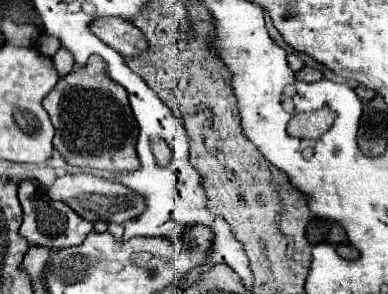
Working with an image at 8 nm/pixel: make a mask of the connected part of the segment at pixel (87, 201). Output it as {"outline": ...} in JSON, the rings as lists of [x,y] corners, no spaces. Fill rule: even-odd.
{"outline":[[[66,173],[56,177],[56,181],[46,189],[52,201],[64,201],[70,209],[74,209],[86,221],[104,221],[104,223],[124,223],[128,219],[138,217],[144,211],[142,197],[134,195],[134,191],[126,189],[122,183],[112,183],[88,173]]]}

